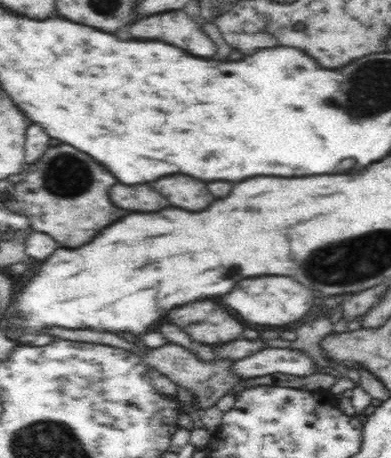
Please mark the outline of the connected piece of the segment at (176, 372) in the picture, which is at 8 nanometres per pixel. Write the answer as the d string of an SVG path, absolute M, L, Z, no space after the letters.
M165 345L159 349L149 349L145 355L145 363L149 367L156 369L159 373L166 375L177 386L182 386L188 389L192 395L199 397L200 406L203 409L215 406L217 402L239 381L232 373L232 365L234 361L201 361L193 350L179 347L179 345Z

